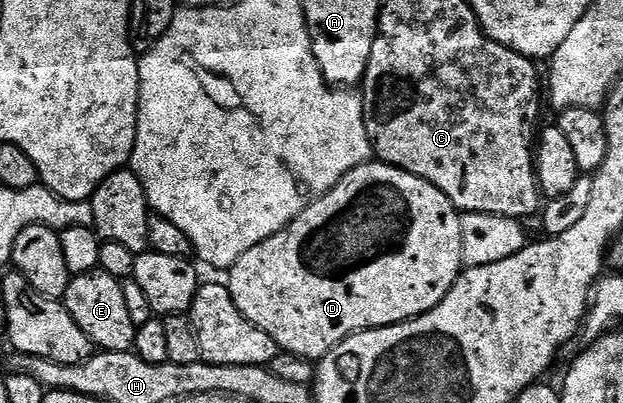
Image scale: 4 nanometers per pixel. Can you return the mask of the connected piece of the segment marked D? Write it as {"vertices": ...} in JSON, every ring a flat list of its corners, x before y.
{"vertices":[[383,162,359,164,357,168,350,170,350,174,343,176,321,200,314,201,301,216,295,216,288,227,283,228,278,235,271,236,258,246,246,250,246,254,238,258,236,265,227,269,226,283,234,298,234,306,238,306,238,310,242,310,244,317,254,322,254,326,258,326,258,330,266,330,266,334,274,338,281,352,301,356,303,360,319,362,324,359,326,353,334,350,334,346,338,346,355,332,364,332,367,328,385,328,391,324,401,324,403,320,412,320,415,316,434,310,434,306,444,301,446,294,456,284,456,279,460,277,465,267,462,258,460,217,461,213,450,202,450,198,446,198,446,194,438,190,438,186,406,170,396,168,392,164]]}

